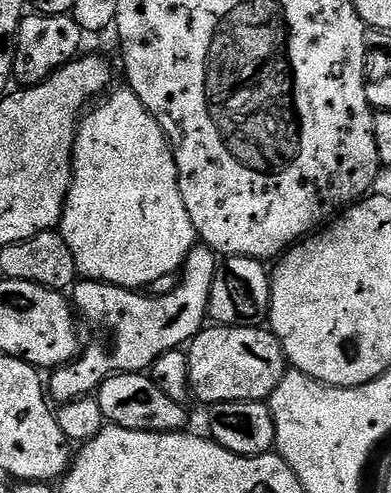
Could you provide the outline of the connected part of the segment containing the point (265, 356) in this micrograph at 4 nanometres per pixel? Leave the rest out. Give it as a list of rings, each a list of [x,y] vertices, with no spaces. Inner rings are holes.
[[[217,325],[204,328],[187,346],[188,388],[193,398],[204,401],[205,406],[223,401],[263,401],[272,396],[274,387],[285,375],[286,362],[278,339],[267,328],[251,325]]]

